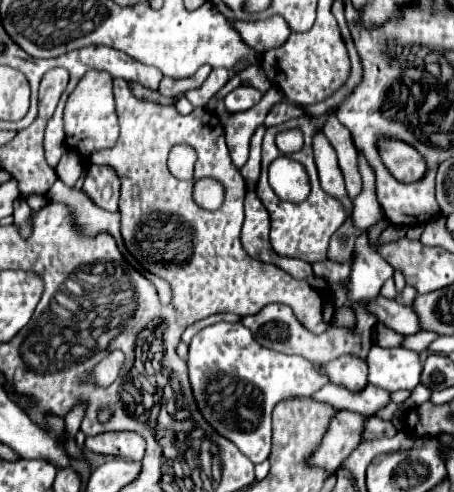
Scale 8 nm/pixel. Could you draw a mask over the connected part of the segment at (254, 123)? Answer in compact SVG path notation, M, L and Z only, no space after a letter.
M271 87L269 93L263 95L263 99L249 111L245 113L229 113L225 111L223 101L217 103L215 113L221 119L221 125L225 127L225 135L227 135L227 147L229 147L229 155L231 161L237 169L241 169L249 157L249 141L251 135L255 133L255 129L259 125L263 125L265 113L275 105L283 101L283 93L279 87Z

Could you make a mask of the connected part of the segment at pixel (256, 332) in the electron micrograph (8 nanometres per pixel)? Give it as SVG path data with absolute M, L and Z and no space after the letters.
M345 279L345 281L339 281L339 283L331 285L331 289L333 289L333 297L337 299L335 309L349 307L349 309L355 311L355 325L353 327L345 329L345 327L331 325L325 333L315 335L315 333L311 333L307 327L303 327L297 321L297 317L293 315L293 311L289 307L273 307L273 305L267 305L257 315L245 317L241 323L245 327L249 327L249 331L255 337L255 341L259 341L263 347L279 351L279 353L285 353L285 355L301 355L307 361L317 363L317 365L325 365L325 363L329 363L329 361L333 361L333 359L337 359L341 355L353 355L353 357L359 357L359 359L365 361L369 349L375 345L373 331L375 331L375 325L377 325L377 317L367 311L369 303L375 301L375 299L363 299L363 301L351 301L351 299L347 299L347 285L349 285L349 281Z

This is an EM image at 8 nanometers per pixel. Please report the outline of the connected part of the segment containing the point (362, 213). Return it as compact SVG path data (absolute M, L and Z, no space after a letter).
M359 153L359 161L361 161L361 175L363 175L363 193L353 201L351 221L357 229L363 229L367 225L375 225L377 221L381 221L383 209L375 195L373 171L369 169L369 165L365 165L365 157L361 157L361 153Z

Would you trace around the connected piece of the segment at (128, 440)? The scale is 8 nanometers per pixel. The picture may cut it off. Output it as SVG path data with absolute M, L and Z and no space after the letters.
M121 431L117 435L97 435L97 437L87 437L85 447L93 453L101 455L115 455L123 457L127 461L141 461L145 453L145 441L137 433Z

